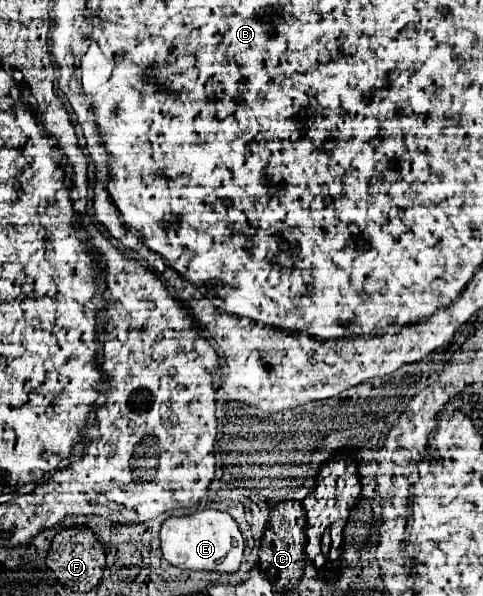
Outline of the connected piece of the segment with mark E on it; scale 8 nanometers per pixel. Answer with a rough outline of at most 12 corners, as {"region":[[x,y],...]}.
{"region":[[214,509],[166,519],[164,557],[190,571],[234,573],[244,539]]}

